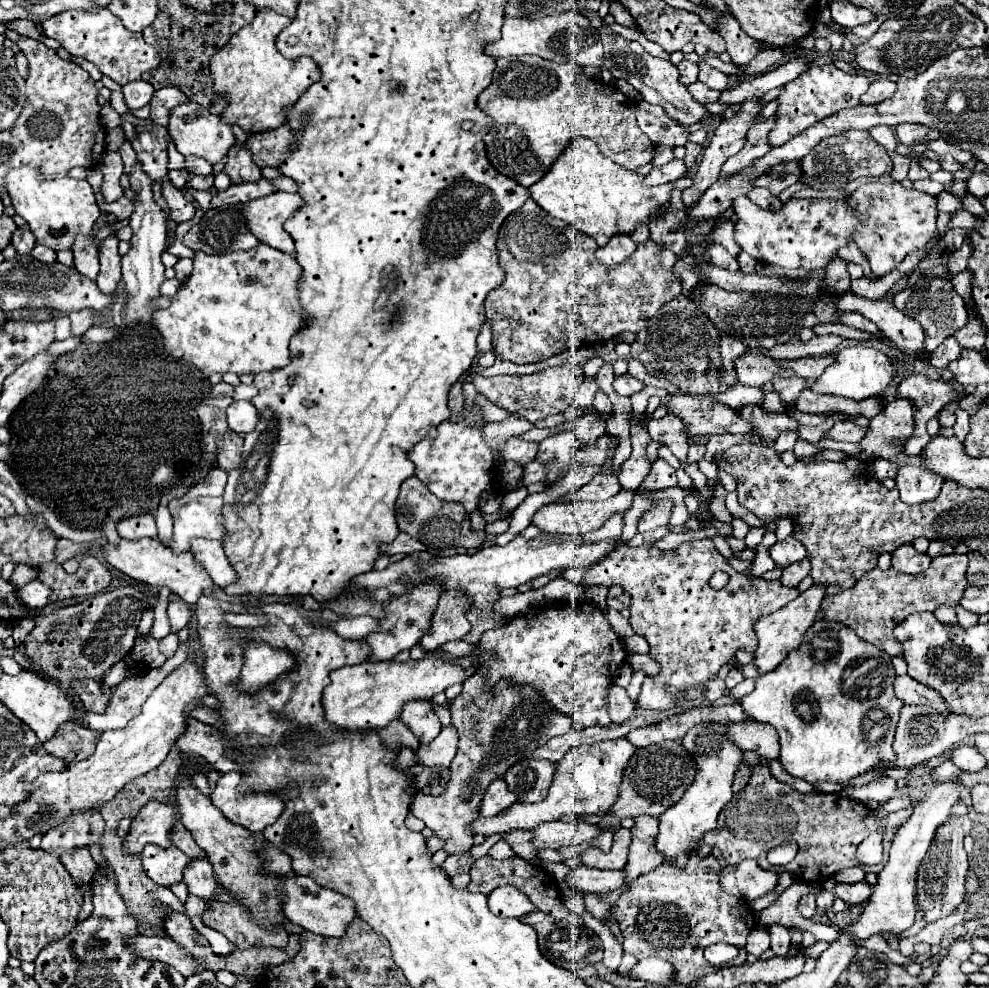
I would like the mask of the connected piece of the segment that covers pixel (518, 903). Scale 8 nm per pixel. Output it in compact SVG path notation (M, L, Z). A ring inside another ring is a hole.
M501 886L489 894L489 910L501 918L521 918L535 910L531 900L515 886Z

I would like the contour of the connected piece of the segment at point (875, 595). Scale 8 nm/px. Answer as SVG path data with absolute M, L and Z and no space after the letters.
M965 554L939 556L931 562L927 572L921 572L917 576L903 574L895 568L889 568L889 570L873 568L853 588L833 594L833 596L825 596L821 604L823 618L831 622L847 624L851 630L855 630L855 634L861 640L867 640L869 644L875 644L887 654L897 656L901 654L901 646L893 638L893 628L901 620L905 620L905 616L911 612L925 612L925 610L935 612L935 608L943 604L957 606L959 598L963 596L963 590L967 588L965 572L967 572Z

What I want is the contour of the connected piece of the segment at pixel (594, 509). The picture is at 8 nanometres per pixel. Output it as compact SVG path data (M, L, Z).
M621 490L605 502L551 502L541 506L531 524L553 534L587 534L599 530L615 512L627 512L633 490Z

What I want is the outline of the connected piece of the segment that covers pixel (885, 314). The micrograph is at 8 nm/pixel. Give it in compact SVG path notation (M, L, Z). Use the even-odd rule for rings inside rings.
M853 290L835 300L835 308L841 312L859 312L879 326L879 330L899 348L907 352L923 352L925 334L919 322L905 316L887 300L867 300Z

